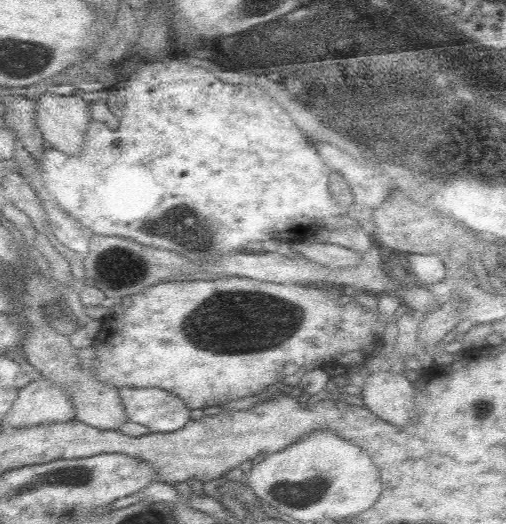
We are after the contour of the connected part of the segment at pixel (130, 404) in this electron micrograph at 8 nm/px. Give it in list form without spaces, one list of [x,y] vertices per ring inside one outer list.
[[[119,388],[130,422],[150,428],[150,432],[168,434],[189,422],[189,408],[178,396],[161,388]]]

